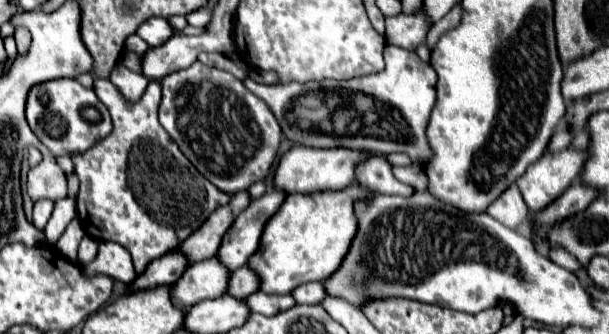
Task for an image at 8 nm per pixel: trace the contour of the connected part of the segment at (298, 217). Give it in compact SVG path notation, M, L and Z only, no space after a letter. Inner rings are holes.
M358 182L350 184L346 190L324 190L322 194L290 194L282 208L268 220L260 248L250 258L248 266L252 266L260 276L260 290L266 294L290 294L296 286L306 282L324 282L338 270L346 250L350 250L350 242L354 240L358 218L354 218L354 202L372 198L374 192L366 190L366 186L358 186Z

